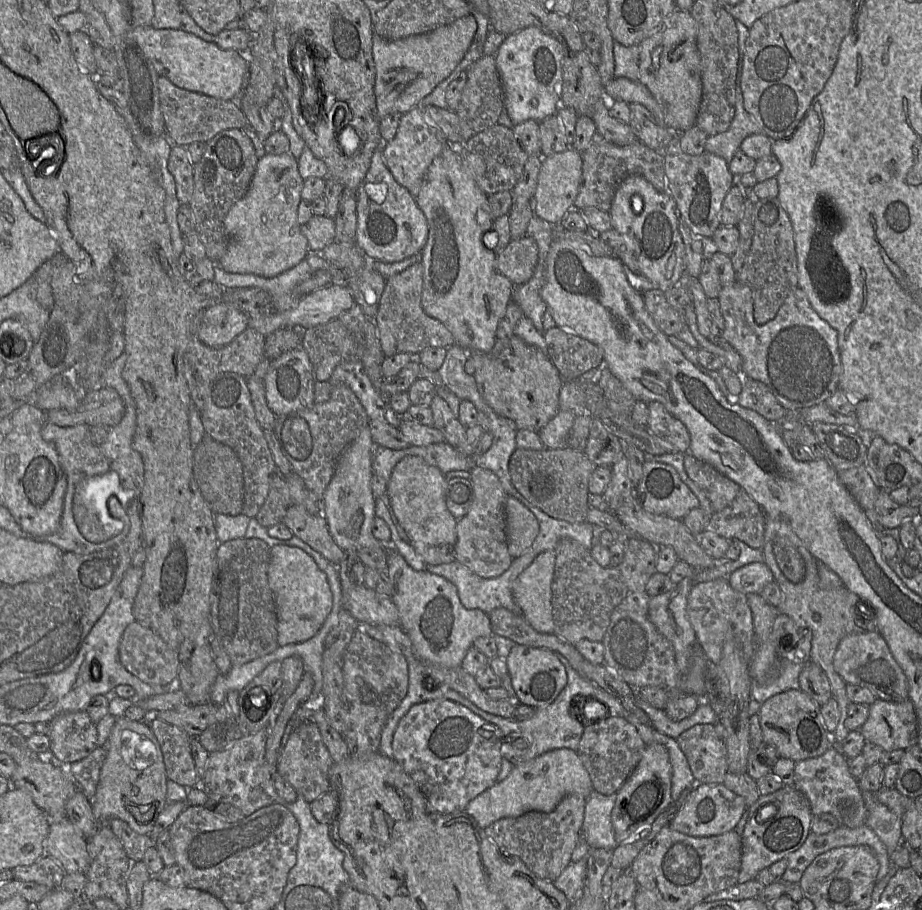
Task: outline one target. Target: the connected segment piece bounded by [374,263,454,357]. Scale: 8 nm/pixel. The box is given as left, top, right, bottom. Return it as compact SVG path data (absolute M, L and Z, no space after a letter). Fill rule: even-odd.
M415 263L385 280L385 288L374 319L385 357L399 353L418 355L430 347L449 348L454 344L451 332L437 319L428 316L421 305L423 266Z

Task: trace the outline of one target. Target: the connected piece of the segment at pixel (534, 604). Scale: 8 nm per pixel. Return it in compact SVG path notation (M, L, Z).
M541 552L512 583L515 602L528 623L538 632L554 632L551 603L554 568L555 552Z

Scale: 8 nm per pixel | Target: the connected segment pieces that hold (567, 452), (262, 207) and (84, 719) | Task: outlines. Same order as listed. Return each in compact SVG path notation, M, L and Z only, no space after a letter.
M569 446L531 450L517 447L509 460L509 474L516 490L551 517L570 523L586 522L589 510L588 483L596 465L583 451Z
M289 151L282 154L265 153L259 157L246 194L225 216L223 225L228 244L216 265L231 273L273 278L305 260L310 249L297 217L303 183L297 158Z
M67 712L50 722L47 757L60 765L69 765L86 757L97 747L97 730L87 712Z

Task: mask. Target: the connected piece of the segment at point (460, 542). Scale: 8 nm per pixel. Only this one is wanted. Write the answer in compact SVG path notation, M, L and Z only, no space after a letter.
M476 464L469 471L474 489L474 500L468 513L457 519L455 560L484 578L492 578L506 571L513 561L507 544L506 497L507 494L495 473Z

